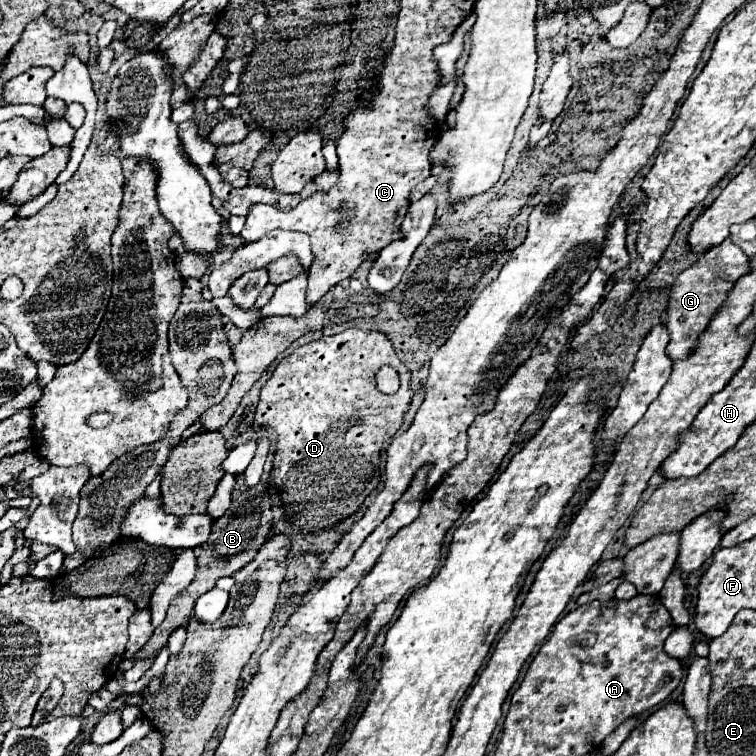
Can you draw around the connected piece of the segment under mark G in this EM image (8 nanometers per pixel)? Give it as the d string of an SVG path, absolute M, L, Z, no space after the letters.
M728 238L722 246L712 248L706 254L700 254L698 262L694 262L692 268L684 270L676 278L676 284L670 288L670 304L664 314L664 322L670 332L670 344L666 348L670 358L684 360L694 352L700 334L708 328L712 316L726 302L726 296L734 288L736 280L748 274L748 270L750 258Z

